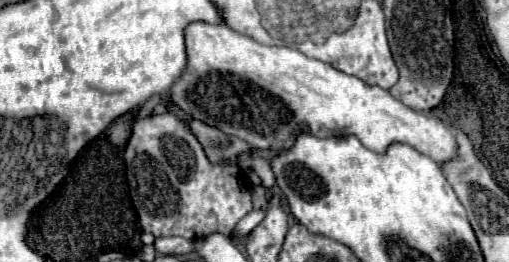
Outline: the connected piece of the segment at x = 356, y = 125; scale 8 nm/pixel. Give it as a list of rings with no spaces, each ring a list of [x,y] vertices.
[[[201,21],[187,27],[185,45],[189,63],[187,71],[171,87],[175,105],[189,117],[203,119],[207,125],[219,127],[223,133],[247,141],[257,151],[281,153],[295,143],[299,133],[313,133],[315,137],[355,135],[367,149],[377,153],[385,153],[391,143],[405,143],[431,157],[439,165],[451,161],[457,153],[455,133],[451,127],[443,125],[441,119],[413,111],[395,99],[389,91],[367,85],[359,77],[341,73],[323,61],[305,57],[297,49],[261,45],[251,37],[231,31],[227,25],[209,25]]]

